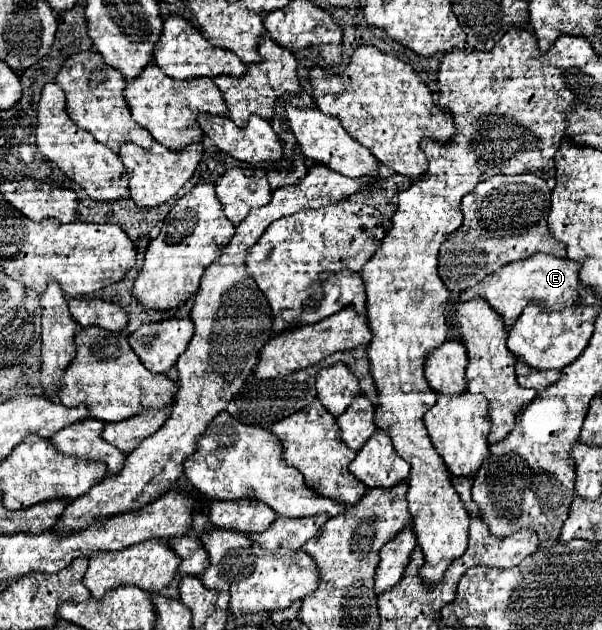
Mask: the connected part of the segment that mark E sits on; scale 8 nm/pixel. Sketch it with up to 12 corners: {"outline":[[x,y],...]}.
{"outline":[[534,254],[464,290],[502,314],[506,328],[528,302],[580,300],[580,262]]}

